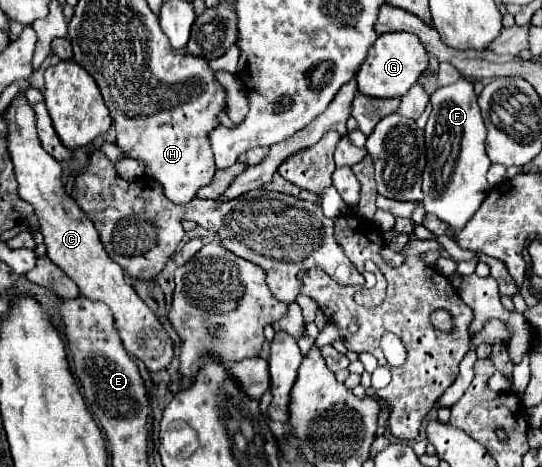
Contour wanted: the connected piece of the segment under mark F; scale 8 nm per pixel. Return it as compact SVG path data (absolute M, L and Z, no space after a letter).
M459 79L453 85L437 89L431 95L433 111L425 125L425 147L427 147L427 165L423 171L423 189L425 189L425 211L437 215L439 219L451 225L451 231L461 229L473 213L479 209L489 183L485 173L491 167L491 161L485 153L487 129L477 105L477 95L469 79Z

